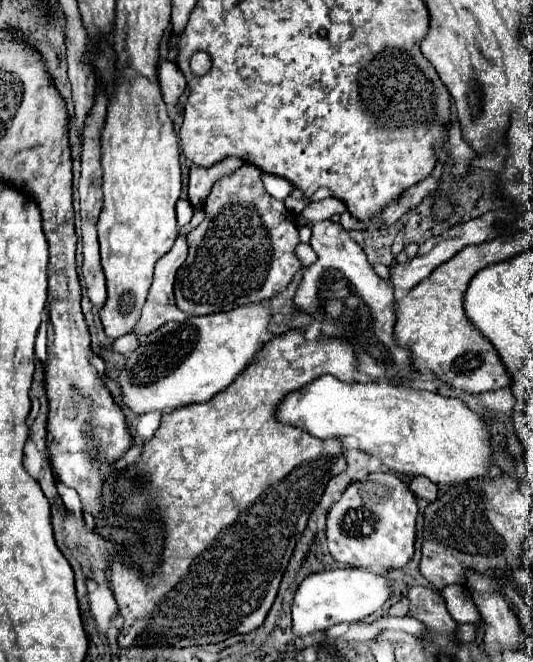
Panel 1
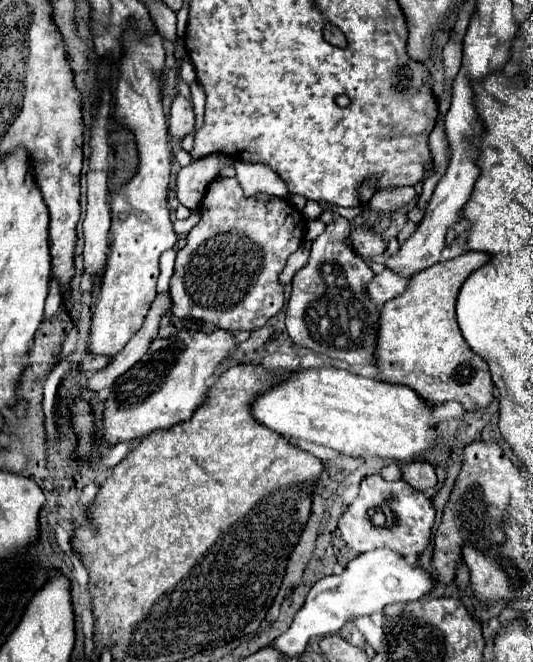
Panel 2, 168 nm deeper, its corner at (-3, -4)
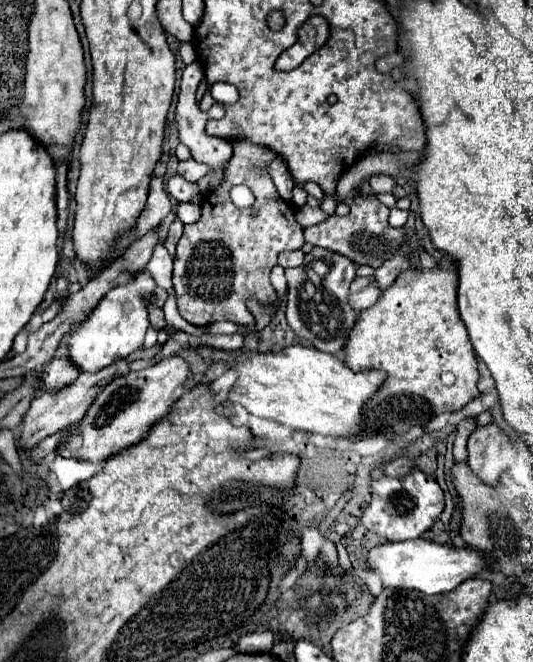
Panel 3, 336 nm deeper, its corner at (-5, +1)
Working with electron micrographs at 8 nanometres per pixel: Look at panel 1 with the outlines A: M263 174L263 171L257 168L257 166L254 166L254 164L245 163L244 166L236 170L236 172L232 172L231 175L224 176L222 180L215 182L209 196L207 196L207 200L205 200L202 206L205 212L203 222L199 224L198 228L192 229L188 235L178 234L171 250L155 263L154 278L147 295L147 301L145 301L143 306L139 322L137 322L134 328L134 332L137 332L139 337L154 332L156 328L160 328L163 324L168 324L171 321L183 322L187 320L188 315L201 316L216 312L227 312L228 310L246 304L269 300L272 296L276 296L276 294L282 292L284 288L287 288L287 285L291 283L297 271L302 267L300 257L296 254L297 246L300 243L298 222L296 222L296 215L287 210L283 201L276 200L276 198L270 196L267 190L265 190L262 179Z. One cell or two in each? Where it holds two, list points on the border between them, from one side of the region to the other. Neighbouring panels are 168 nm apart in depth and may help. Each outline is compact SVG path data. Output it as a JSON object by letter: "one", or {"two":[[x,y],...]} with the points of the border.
{"A":{"two":[[188,235],[189,250],[178,267],[173,282],[175,304],[188,314]]}}

